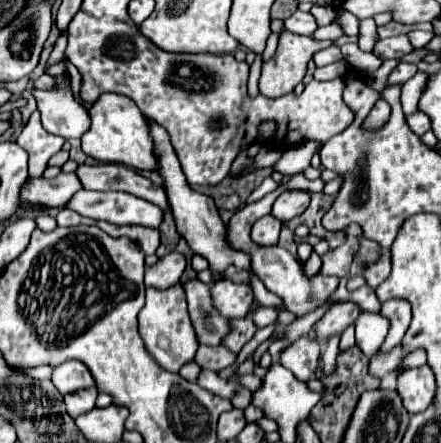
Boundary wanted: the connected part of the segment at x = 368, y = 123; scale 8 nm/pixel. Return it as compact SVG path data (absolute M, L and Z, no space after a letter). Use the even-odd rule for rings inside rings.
M379 100L371 110L369 118L365 120L365 128L381 128L387 120L389 120L389 104L385 100Z

